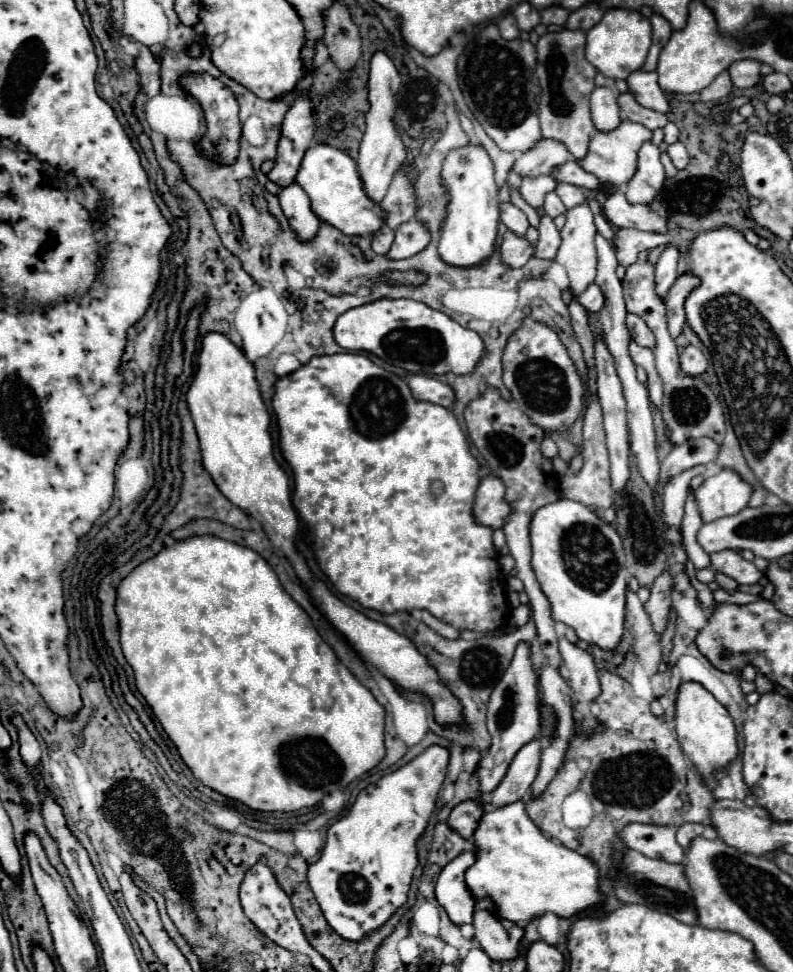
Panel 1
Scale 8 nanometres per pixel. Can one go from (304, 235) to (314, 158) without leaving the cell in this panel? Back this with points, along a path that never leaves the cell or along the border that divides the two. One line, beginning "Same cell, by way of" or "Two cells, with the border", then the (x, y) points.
Two cells, with the border (294, 182), (297, 182), (309, 196), (311, 209), (317, 214), (320, 222)

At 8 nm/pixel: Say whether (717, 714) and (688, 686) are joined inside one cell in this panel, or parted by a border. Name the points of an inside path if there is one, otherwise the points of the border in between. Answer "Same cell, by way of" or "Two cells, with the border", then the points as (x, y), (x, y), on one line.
Same cell, by way of (706, 698)

